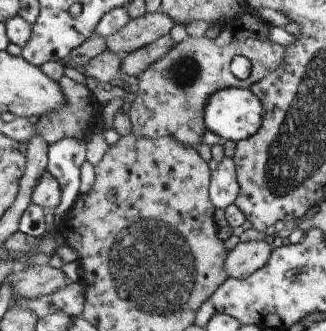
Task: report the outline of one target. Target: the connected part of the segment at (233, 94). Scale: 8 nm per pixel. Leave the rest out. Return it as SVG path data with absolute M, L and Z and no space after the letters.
M233 86L212 94L205 122L211 132L238 143L261 130L264 114L264 103L251 89Z

